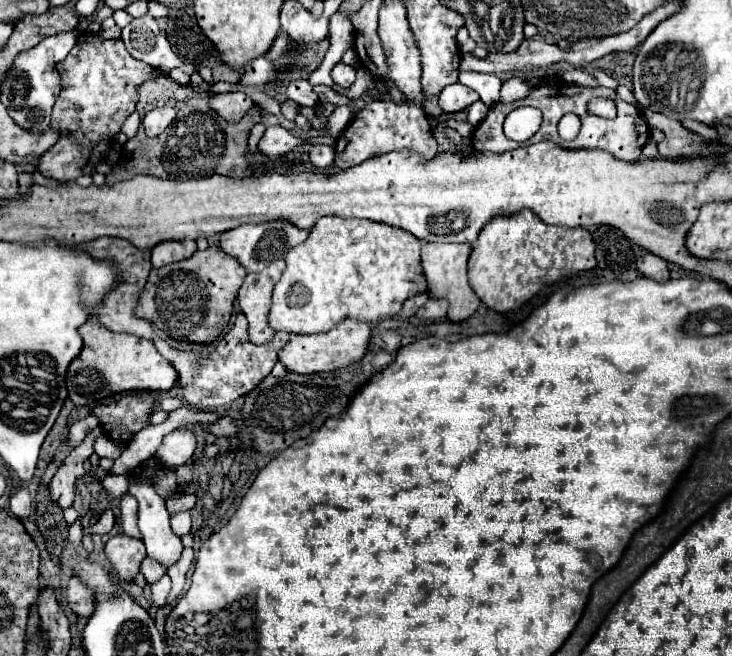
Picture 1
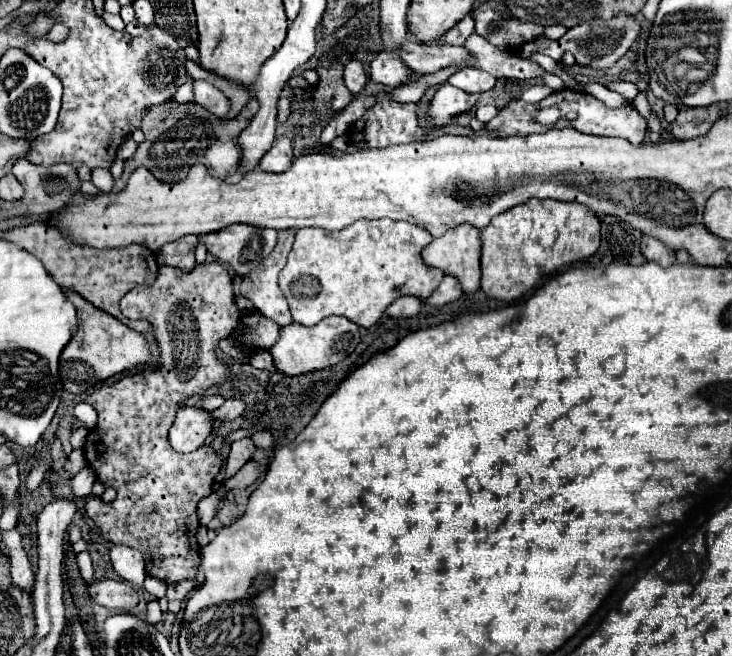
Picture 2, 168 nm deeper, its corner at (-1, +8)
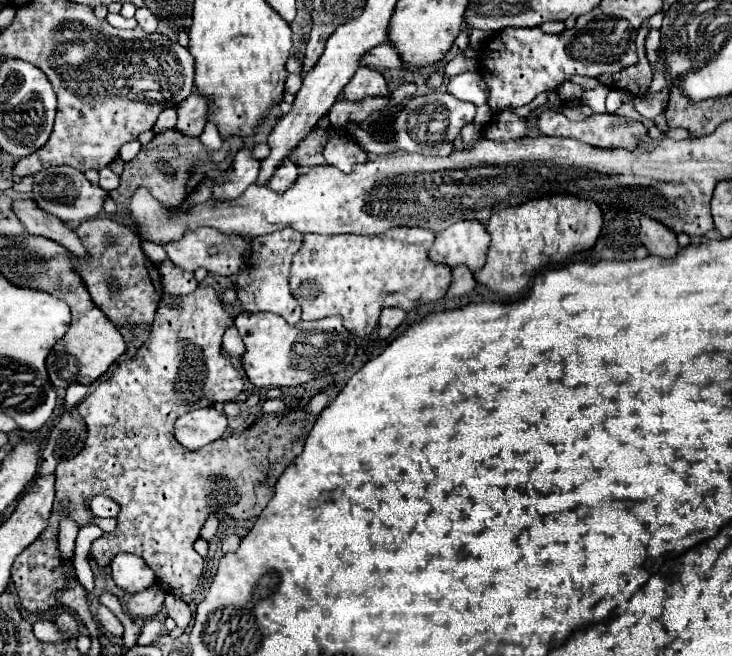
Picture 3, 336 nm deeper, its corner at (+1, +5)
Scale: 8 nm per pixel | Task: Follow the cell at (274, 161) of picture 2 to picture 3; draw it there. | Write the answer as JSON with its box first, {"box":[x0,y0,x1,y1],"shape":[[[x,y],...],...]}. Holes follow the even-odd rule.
{"box":[268,159,298,193],"shape":[[[284,159],[282,165],[276,169],[274,177],[270,179],[268,187],[276,193],[284,193],[284,189],[290,189],[298,177],[298,167],[290,163],[290,159]]]}

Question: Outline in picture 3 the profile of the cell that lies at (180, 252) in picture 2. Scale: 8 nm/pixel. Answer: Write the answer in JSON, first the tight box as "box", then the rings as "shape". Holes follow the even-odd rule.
{"box":[160,259,198,295],"shape":[[[164,259],[160,263],[160,277],[162,277],[162,287],[170,295],[188,295],[198,287],[198,281],[190,271],[184,271],[176,265],[172,265],[170,259]]]}

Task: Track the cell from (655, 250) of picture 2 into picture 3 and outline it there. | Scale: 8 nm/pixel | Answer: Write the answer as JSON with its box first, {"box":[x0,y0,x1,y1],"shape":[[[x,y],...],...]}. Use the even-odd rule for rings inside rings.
{"box":[640,217,680,257],"shape":[[[642,217],[640,225],[640,239],[652,255],[674,257],[678,253],[680,247],[672,229],[664,229],[664,225],[660,225],[660,221],[652,221],[652,217]]]}

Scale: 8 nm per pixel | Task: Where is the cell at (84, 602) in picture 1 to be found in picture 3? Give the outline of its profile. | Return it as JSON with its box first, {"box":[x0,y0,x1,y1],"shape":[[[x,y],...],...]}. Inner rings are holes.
{"box":[126,583,166,619],"shape":[[[156,583],[152,587],[148,587],[146,591],[132,595],[126,601],[126,607],[128,607],[128,611],[132,615],[142,617],[142,619],[150,619],[150,617],[154,617],[154,615],[158,615],[162,611],[164,597],[166,597],[164,589],[160,589],[160,585]]]}

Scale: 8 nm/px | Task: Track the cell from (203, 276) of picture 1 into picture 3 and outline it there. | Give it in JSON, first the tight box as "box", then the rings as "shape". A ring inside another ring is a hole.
{"box":[12,287,316,615],"shape":[[[212,287],[196,289],[194,293],[190,293],[190,295],[186,295],[186,297],[172,297],[172,295],[164,293],[164,297],[162,297],[162,301],[160,301],[160,305],[158,305],[158,311],[156,311],[156,317],[154,317],[154,323],[152,323],[152,331],[150,331],[148,341],[138,349],[138,353],[136,353],[132,359],[122,361],[122,363],[114,369],[114,373],[112,373],[110,379],[98,383],[96,389],[94,389],[90,395],[86,395],[86,397],[78,403],[76,409],[78,409],[78,413],[82,415],[82,419],[86,421],[86,425],[88,425],[86,449],[84,449],[78,457],[68,459],[68,461],[62,461],[62,463],[58,465],[58,469],[56,469],[56,499],[54,499],[54,509],[52,509],[50,523],[48,523],[46,531],[38,537],[38,541],[32,543],[28,549],[24,549],[24,551],[16,557],[16,561],[14,561],[14,565],[12,565],[12,583],[14,583],[14,587],[16,587],[16,595],[18,595],[20,603],[22,603],[22,607],[24,607],[28,613],[32,613],[32,615],[44,615],[44,613],[48,613],[48,611],[60,607],[58,593],[66,589],[66,585],[68,585],[66,581],[68,581],[68,579],[76,579],[76,573],[74,573],[74,567],[72,567],[72,565],[74,565],[72,559],[64,559],[64,557],[60,555],[60,549],[58,549],[58,529],[60,529],[60,519],[68,515],[70,519],[76,521],[78,527],[82,527],[82,525],[86,525],[86,523],[92,523],[92,521],[94,521],[94,513],[90,511],[88,501],[90,501],[92,497],[96,497],[96,495],[106,495],[106,497],[110,497],[112,501],[116,501],[116,503],[120,505],[120,513],[118,513],[118,517],[116,517],[116,521],[118,521],[116,531],[112,531],[112,533],[104,533],[104,535],[98,537],[96,541],[92,541],[90,557],[92,557],[100,567],[106,567],[106,565],[112,563],[112,559],[114,559],[118,553],[132,553],[132,555],[138,555],[138,557],[142,557],[142,559],[148,563],[148,567],[154,571],[156,581],[160,583],[160,587],[162,587],[166,593],[174,595],[174,597],[190,595],[190,593],[198,587],[198,581],[200,581],[200,575],[202,575],[202,569],[204,569],[204,559],[194,551],[192,545],[194,545],[194,541],[200,537],[200,529],[202,529],[204,521],[208,519],[208,515],[212,515],[212,513],[214,513],[214,515],[230,515],[232,519],[244,521],[244,519],[258,517],[258,515],[264,511],[264,507],[266,507],[268,501],[272,499],[274,485],[276,485],[278,477],[280,477],[282,471],[294,461],[294,457],[298,457],[298,455],[302,453],[306,435],[310,433],[310,429],[312,429],[312,425],[314,425],[314,421],[316,421],[316,415],[312,415],[312,413],[308,413],[308,411],[304,411],[304,409],[292,411],[292,413],[286,413],[286,415],[266,414],[262,418],[256,420],[252,426],[247,428],[244,432],[230,435],[226,438],[220,438],[210,443],[210,445],[198,449],[198,451],[188,451],[188,449],[184,449],[184,447],[176,441],[176,437],[174,437],[174,421],[176,421],[180,415],[184,415],[184,413],[188,413],[188,411],[194,411],[194,409],[202,409],[202,407],[212,407],[212,405],[216,405],[216,403],[232,401],[232,399],[236,399],[236,395],[242,391],[242,387],[244,387],[244,379],[242,379],[240,373],[232,367],[232,363],[222,355],[222,335],[224,335],[224,331],[226,331],[232,323],[234,323],[232,317],[222,309],[222,303],[220,303],[220,299],[218,299],[218,293],[216,293]],[[176,299],[178,299],[182,305],[172,307],[170,303],[176,301]],[[64,501],[68,503],[66,507],[64,507]]]}

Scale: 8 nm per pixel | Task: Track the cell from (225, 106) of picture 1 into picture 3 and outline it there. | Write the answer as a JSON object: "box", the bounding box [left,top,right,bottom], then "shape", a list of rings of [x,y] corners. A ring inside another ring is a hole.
{"box":[176,93,208,137],"shape":[[[192,93],[186,101],[178,105],[176,131],[188,137],[198,137],[202,133],[202,127],[206,125],[206,113],[208,113],[208,101],[202,95]]]}

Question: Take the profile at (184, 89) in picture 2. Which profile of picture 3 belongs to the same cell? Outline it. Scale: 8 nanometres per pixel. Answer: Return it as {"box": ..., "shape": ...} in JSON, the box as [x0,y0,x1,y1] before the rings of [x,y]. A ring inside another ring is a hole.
{"box":[154,107,176,133],"shape":[[[170,107],[170,109],[166,109],[160,117],[158,117],[158,121],[156,121],[156,125],[154,125],[154,133],[162,133],[162,131],[168,131],[168,129],[172,129],[176,125],[176,109],[174,107]]]}

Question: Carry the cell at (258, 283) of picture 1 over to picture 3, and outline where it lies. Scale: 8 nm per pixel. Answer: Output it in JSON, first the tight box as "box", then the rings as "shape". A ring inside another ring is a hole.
{"box":[236,227,304,325],"shape":[[[292,227],[252,239],[252,257],[246,269],[236,279],[236,293],[246,311],[250,313],[270,311],[270,313],[282,315],[288,325],[296,325],[302,319],[300,317],[302,309],[288,289],[292,257],[296,255],[296,251],[300,251],[302,243],[304,243],[304,235]]]}

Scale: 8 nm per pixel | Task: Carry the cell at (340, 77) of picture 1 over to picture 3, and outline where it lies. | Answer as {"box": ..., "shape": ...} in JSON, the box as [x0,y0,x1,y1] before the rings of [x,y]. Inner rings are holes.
{"box":[342,67,388,101],"shape":[[[360,67],[354,73],[354,77],[348,81],[348,85],[344,87],[342,93],[348,101],[362,101],[364,97],[388,95],[388,85],[378,71],[368,69],[368,67]]]}

